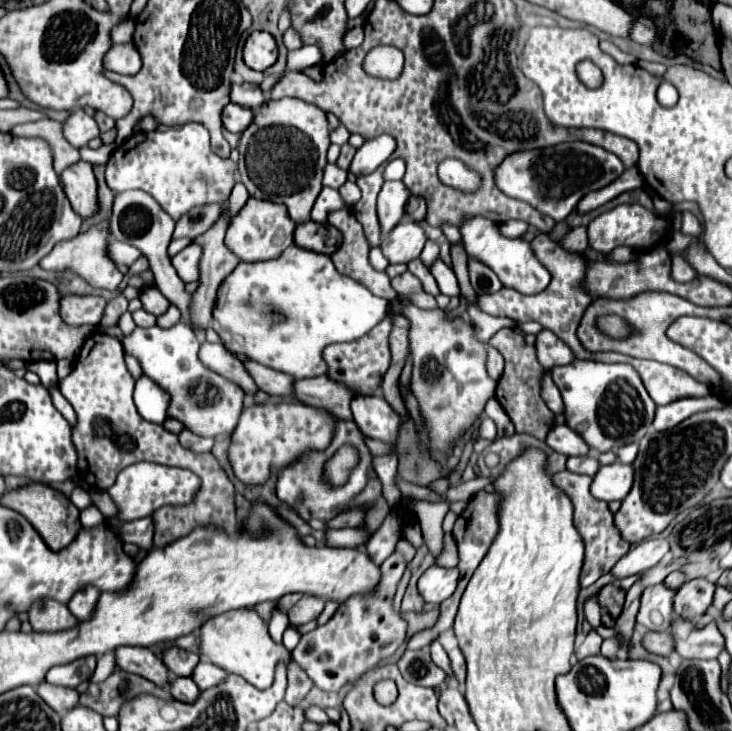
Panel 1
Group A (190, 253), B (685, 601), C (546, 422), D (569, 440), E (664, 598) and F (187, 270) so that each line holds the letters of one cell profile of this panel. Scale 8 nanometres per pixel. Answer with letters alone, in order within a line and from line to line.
A F
B
C
D
E

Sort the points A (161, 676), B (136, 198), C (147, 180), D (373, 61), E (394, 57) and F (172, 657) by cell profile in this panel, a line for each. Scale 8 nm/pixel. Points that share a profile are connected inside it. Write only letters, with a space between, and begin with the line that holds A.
A
B
C
D E
F

